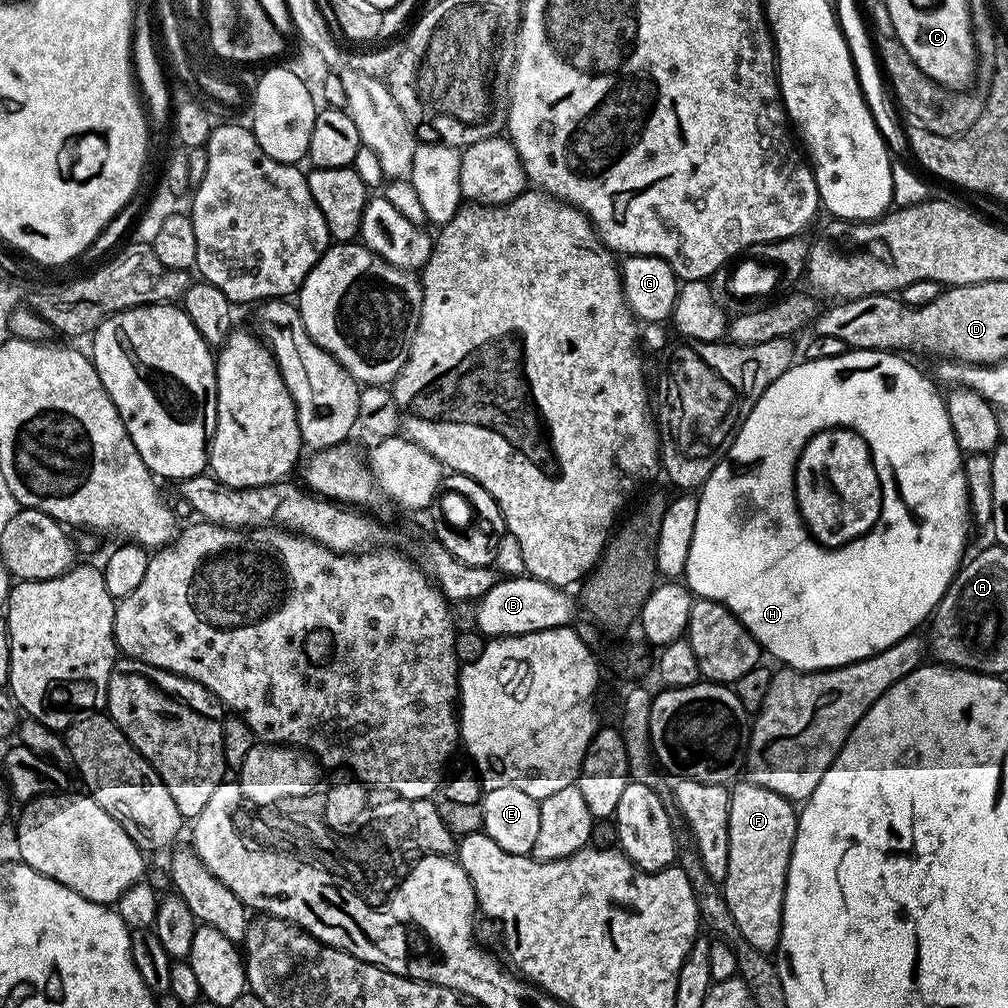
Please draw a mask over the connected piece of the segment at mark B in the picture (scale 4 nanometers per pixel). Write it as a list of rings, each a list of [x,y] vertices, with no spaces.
[[[519,574],[513,578],[502,578],[497,581],[486,595],[475,601],[476,628],[484,638],[507,638],[521,636],[542,630],[567,628],[578,612],[578,604],[568,597],[563,588],[555,588],[541,580],[535,580],[527,574]]]

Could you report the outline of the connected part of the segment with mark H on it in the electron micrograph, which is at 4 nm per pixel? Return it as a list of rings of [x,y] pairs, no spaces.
[[[857,348],[846,350],[842,355],[834,358],[822,358],[821,360],[804,360],[803,362],[793,363],[791,368],[782,374],[770,387],[764,391],[762,398],[750,410],[750,414],[743,417],[740,427],[736,430],[736,435],[732,437],[723,460],[715,466],[708,480],[698,492],[698,522],[694,522],[694,538],[690,542],[690,554],[684,567],[684,576],[689,589],[697,597],[706,600],[716,600],[719,604],[725,604],[746,626],[748,633],[758,641],[761,649],[768,652],[776,660],[781,660],[781,665],[797,668],[800,672],[819,672],[825,668],[840,668],[843,664],[852,664],[855,660],[865,660],[868,656],[873,656],[876,652],[886,650],[894,646],[902,638],[913,635],[920,623],[927,621],[935,613],[940,599],[947,594],[948,588],[952,585],[952,579],[960,571],[965,563],[964,547],[968,544],[968,520],[970,521],[970,505],[968,503],[968,483],[964,473],[964,460],[958,442],[954,438],[954,430],[950,426],[948,411],[944,405],[944,396],[936,393],[937,385],[931,375],[923,376],[914,365],[911,359],[895,352],[881,352],[871,348]]]

